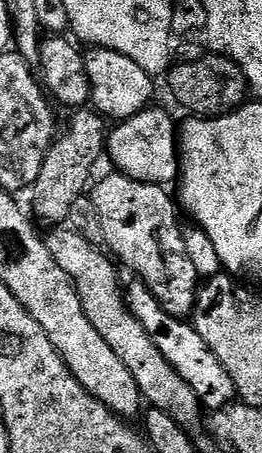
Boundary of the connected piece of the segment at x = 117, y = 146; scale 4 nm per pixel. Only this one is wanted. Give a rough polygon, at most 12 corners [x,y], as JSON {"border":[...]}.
{"border":[[158,106],[120,121],[107,156],[118,173],[169,186],[179,128]]}

